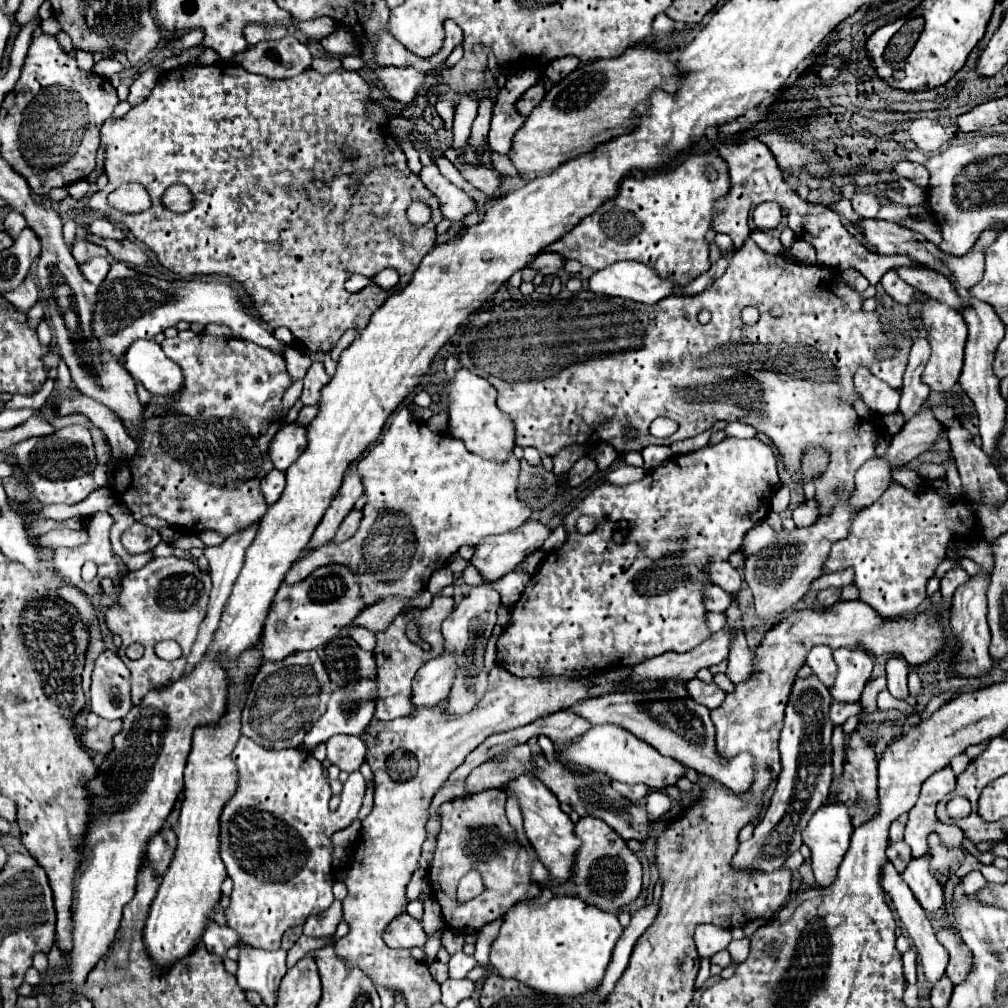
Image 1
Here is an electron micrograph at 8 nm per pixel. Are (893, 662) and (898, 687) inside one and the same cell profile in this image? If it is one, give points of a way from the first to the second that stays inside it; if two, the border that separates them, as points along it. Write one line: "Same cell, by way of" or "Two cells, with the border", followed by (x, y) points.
Same cell, by way of (895, 676)

